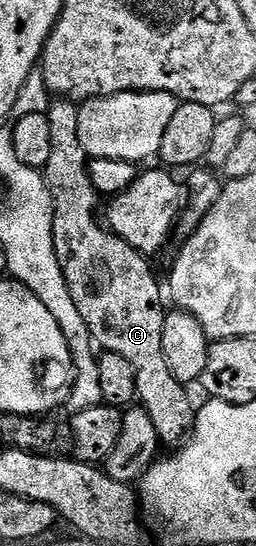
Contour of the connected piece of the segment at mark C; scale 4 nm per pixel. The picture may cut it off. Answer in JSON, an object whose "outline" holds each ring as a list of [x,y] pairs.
{"outline":[[[55,99],[50,102],[46,113],[49,119],[49,132],[53,138],[53,151],[49,155],[49,163],[45,170],[49,191],[52,192],[55,214],[53,215],[53,242],[56,247],[57,260],[65,275],[65,283],[69,292],[85,319],[85,324],[92,332],[94,344],[100,350],[122,355],[133,363],[133,371],[137,375],[137,401],[153,419],[157,427],[157,435],[164,446],[178,447],[187,440],[195,427],[196,402],[191,402],[188,386],[183,385],[169,371],[169,363],[165,359],[165,351],[161,347],[161,331],[165,327],[167,313],[163,309],[165,289],[159,286],[155,273],[146,256],[129,247],[125,239],[111,232],[95,212],[100,212],[101,195],[95,190],[93,179],[89,175],[89,158],[85,147],[81,147],[81,134],[77,127],[79,122],[79,105],[70,99]]]}

